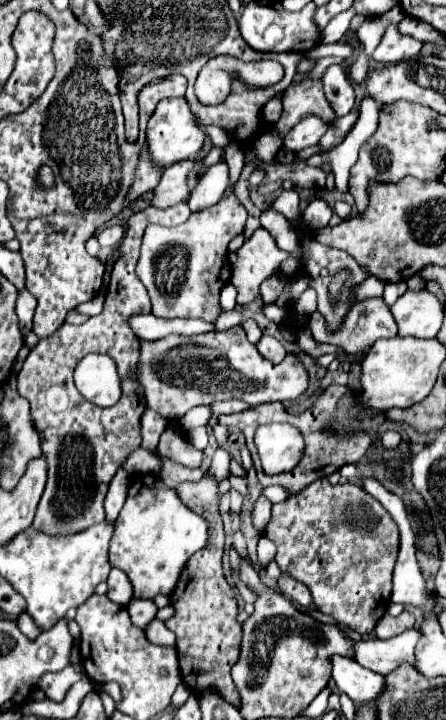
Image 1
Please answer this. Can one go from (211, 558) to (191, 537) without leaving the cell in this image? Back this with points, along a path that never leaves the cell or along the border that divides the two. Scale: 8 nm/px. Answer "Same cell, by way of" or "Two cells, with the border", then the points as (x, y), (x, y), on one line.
Two cells, with the border (171, 595), (187, 560), (193, 554), (199, 553), (208, 546), (208, 522), (206, 518), (187, 508), (181, 502), (176, 489)

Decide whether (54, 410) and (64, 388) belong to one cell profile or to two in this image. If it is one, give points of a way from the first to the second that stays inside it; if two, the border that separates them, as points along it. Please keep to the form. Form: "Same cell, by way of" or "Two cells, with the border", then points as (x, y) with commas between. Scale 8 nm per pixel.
Same cell, by way of (64, 401)

